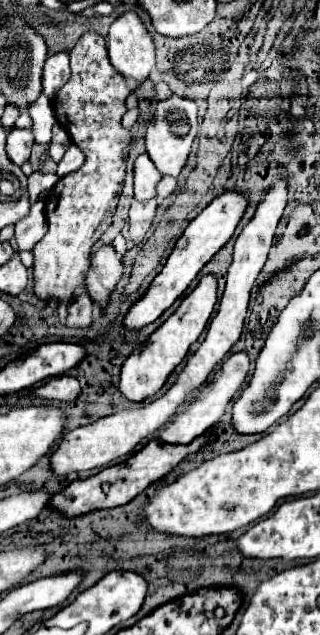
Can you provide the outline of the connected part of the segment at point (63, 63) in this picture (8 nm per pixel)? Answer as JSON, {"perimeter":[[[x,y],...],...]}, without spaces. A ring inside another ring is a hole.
{"perimeter":[[[58,52],[58,54],[50,54],[48,56],[48,60],[44,64],[44,78],[42,78],[44,94],[48,98],[52,98],[54,92],[68,82],[68,78],[70,78],[68,60],[70,58],[68,58],[66,52]]]}

